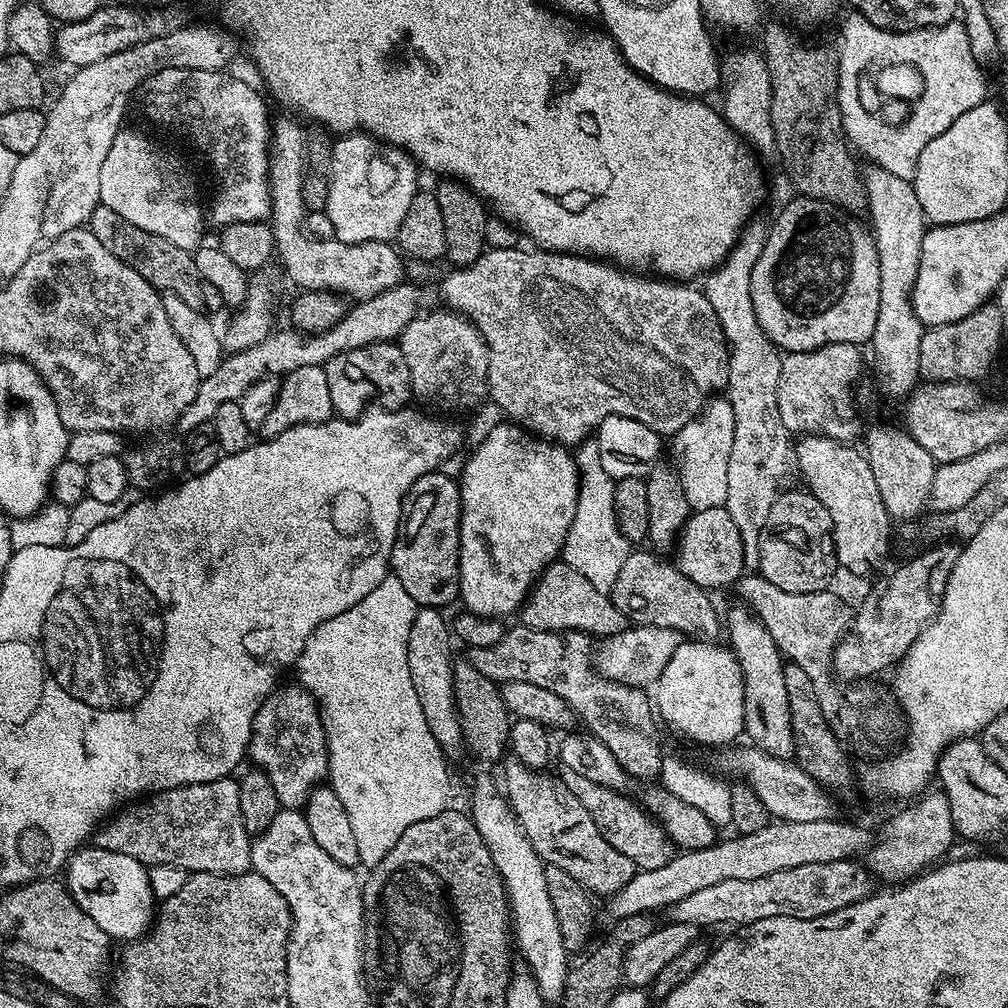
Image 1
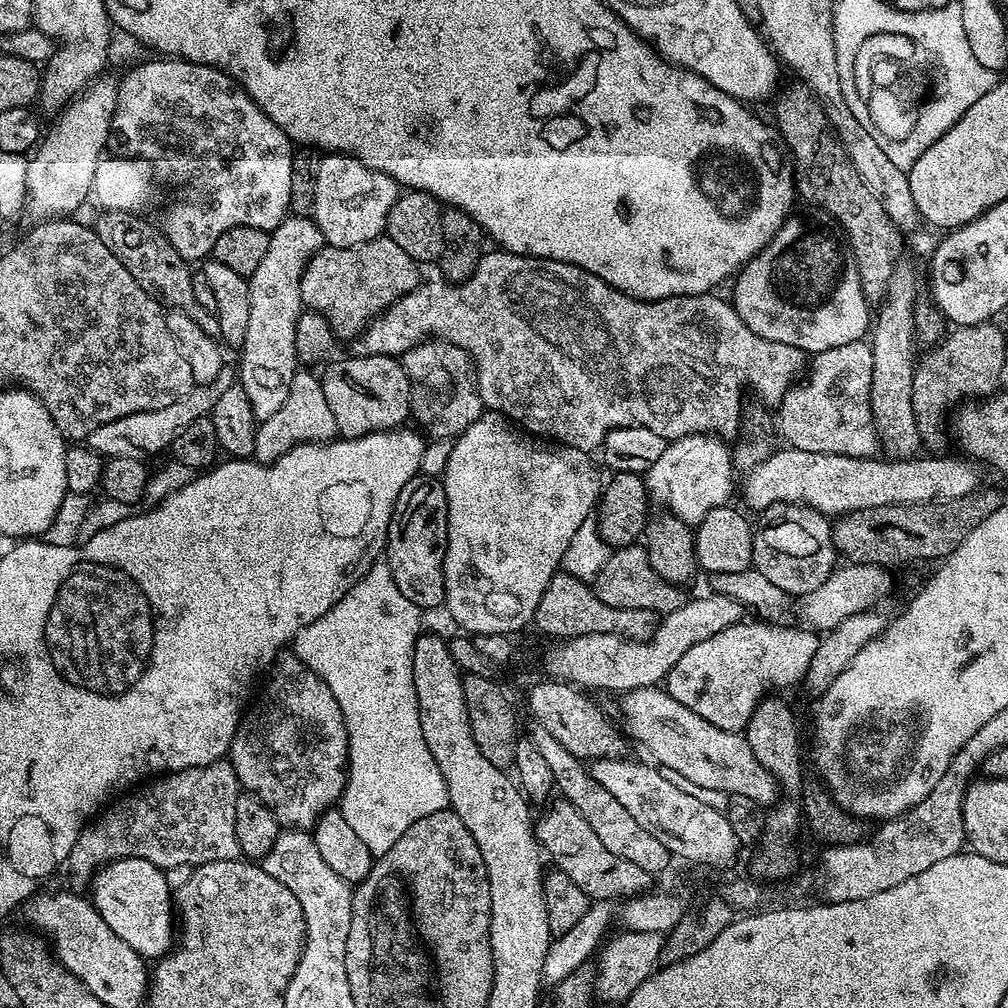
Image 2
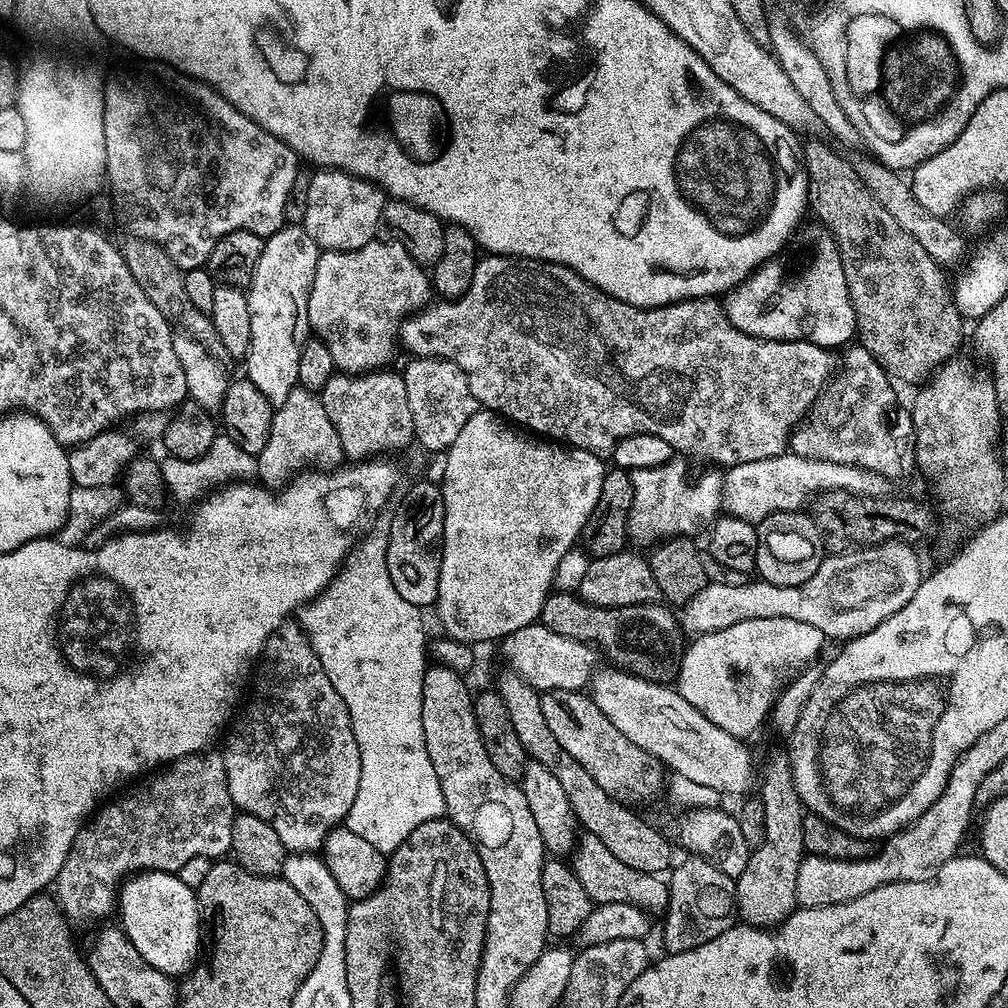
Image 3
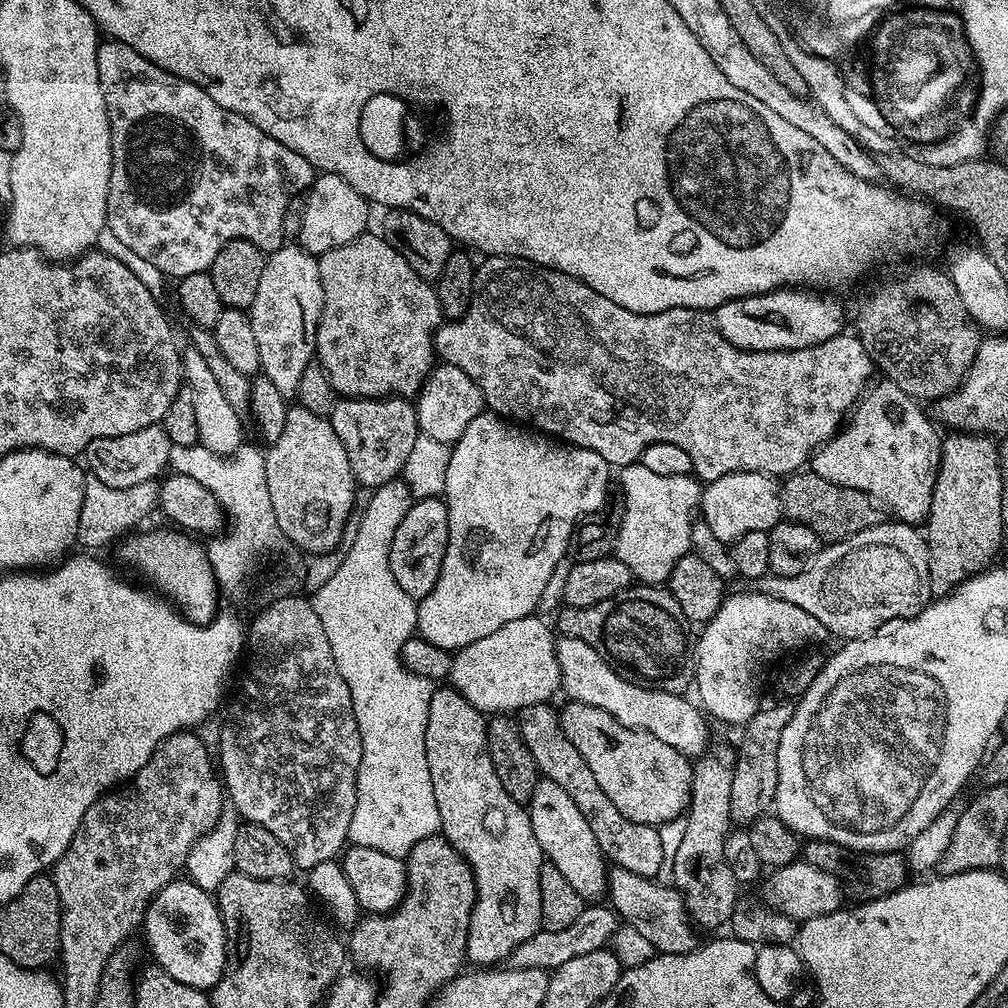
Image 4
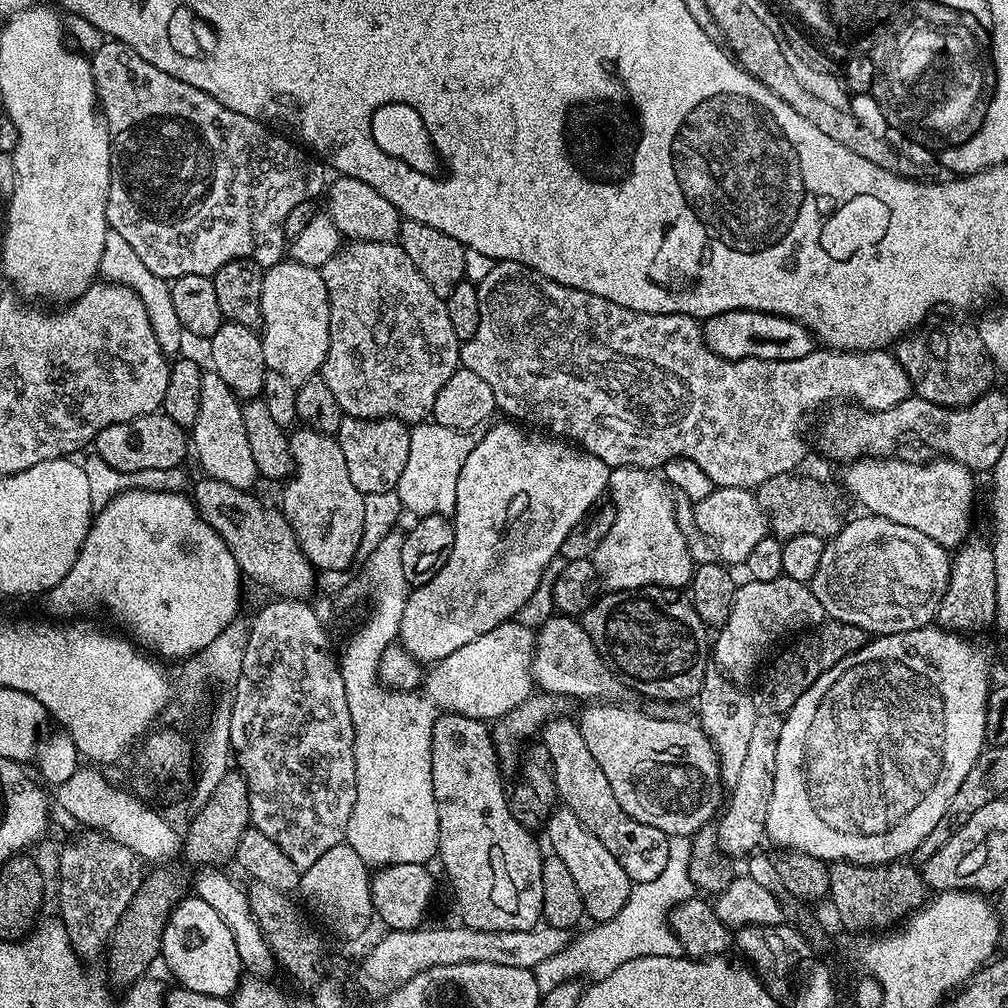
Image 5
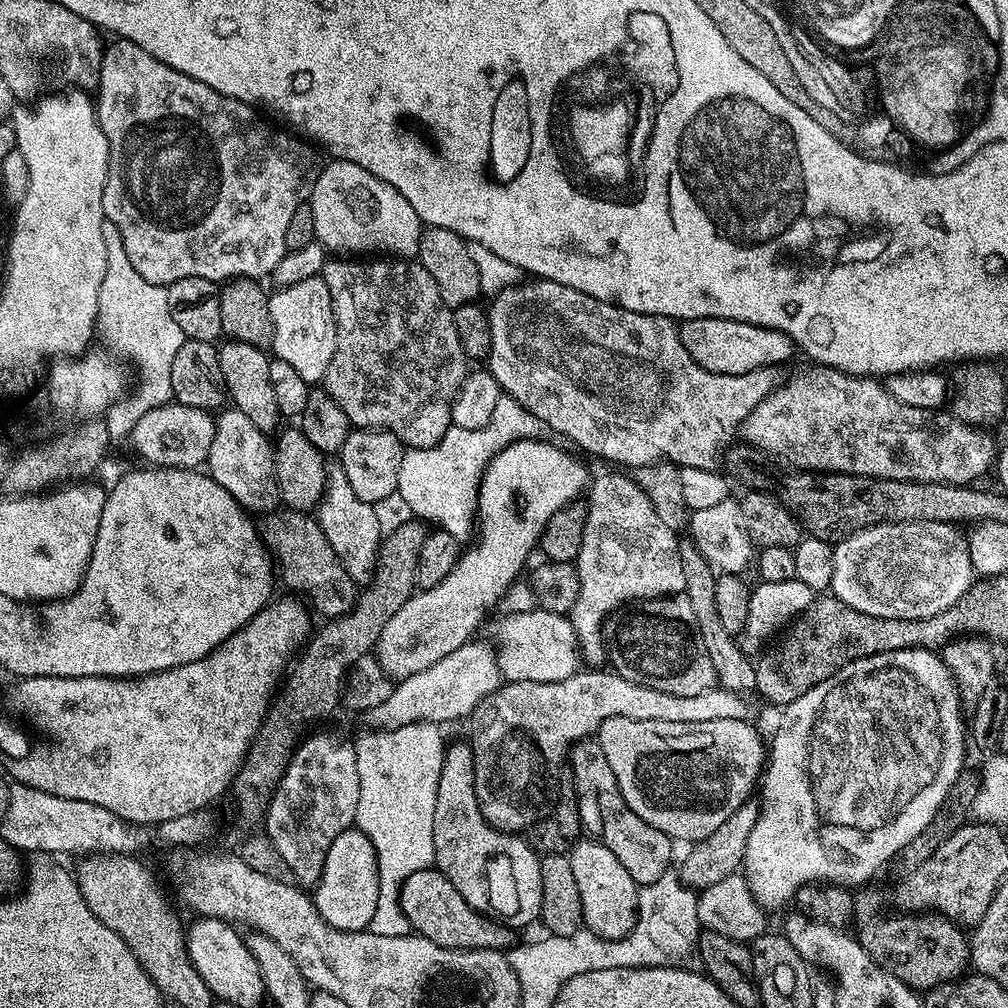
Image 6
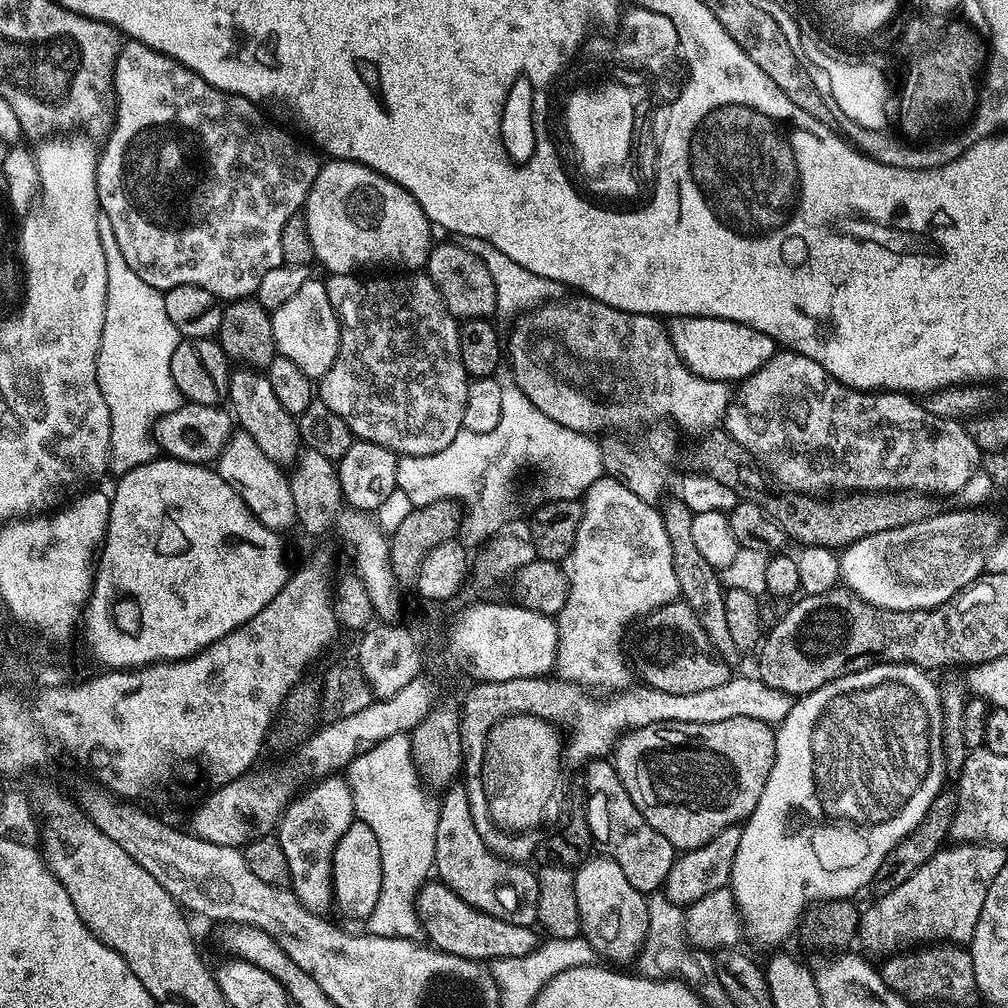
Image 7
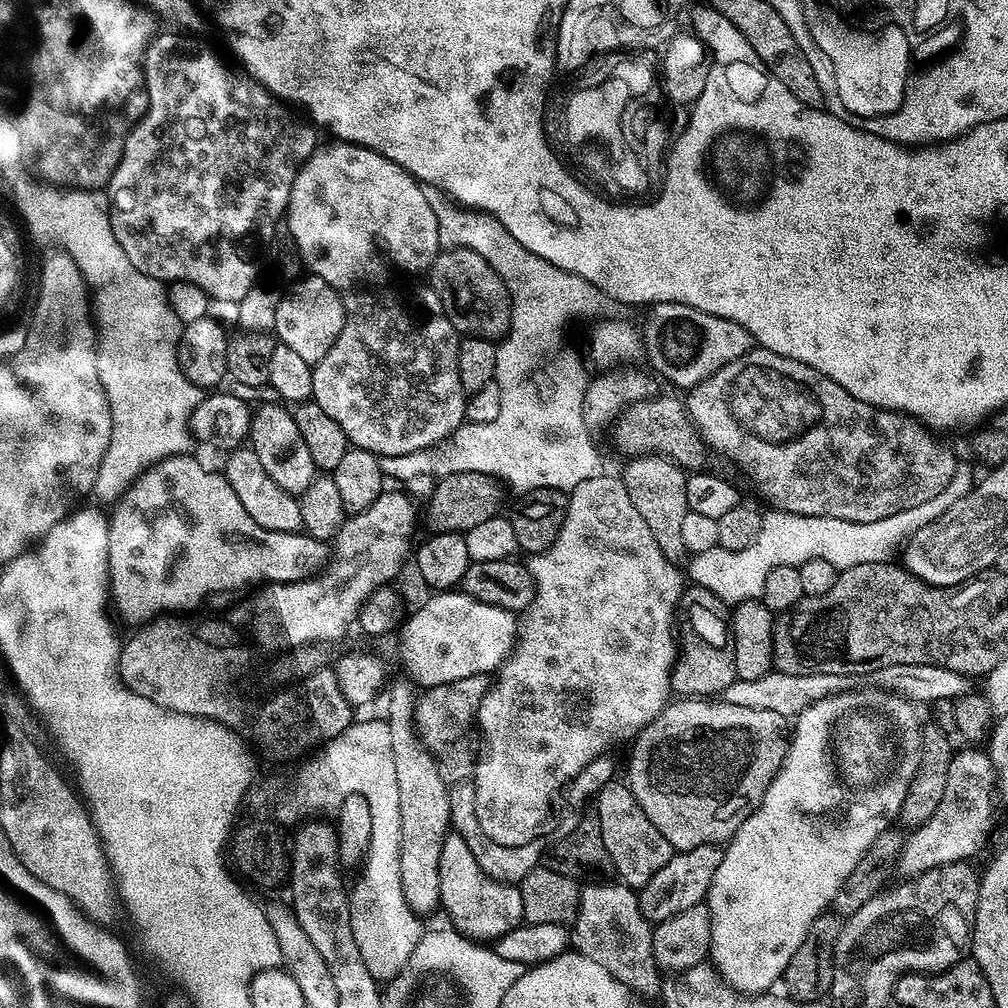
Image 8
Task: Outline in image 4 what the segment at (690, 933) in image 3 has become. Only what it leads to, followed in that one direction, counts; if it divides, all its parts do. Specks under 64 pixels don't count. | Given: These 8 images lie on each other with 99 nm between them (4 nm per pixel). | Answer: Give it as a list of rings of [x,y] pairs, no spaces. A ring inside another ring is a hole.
[[[720,748],[713,760],[695,761],[692,777],[692,802],[686,813],[686,834],[678,846],[678,854],[670,858],[671,883],[684,895],[688,915],[697,929],[720,928],[729,923],[738,899],[734,870],[724,853],[726,838],[733,827],[730,814],[730,782],[734,752]]]

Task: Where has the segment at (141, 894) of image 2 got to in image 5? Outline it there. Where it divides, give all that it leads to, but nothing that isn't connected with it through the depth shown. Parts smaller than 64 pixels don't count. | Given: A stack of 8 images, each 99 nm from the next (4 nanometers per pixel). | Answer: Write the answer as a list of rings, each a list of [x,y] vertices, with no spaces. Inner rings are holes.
[[[195,894],[185,895],[170,914],[162,934],[160,956],[172,971],[175,983],[198,994],[231,997],[242,979],[238,946],[234,946],[230,929],[224,925],[222,918],[218,918],[217,912]]]

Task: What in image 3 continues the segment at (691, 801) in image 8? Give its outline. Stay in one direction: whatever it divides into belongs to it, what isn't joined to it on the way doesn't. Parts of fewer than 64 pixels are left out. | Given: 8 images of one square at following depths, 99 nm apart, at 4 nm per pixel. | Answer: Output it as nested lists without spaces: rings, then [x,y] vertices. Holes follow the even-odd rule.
[[[550,690],[541,695],[542,714],[558,738],[558,746],[584,767],[586,774],[606,790],[615,800],[629,806],[644,804],[655,798],[666,784],[666,769],[658,758],[646,754],[642,746],[634,746],[602,710],[583,691]]]

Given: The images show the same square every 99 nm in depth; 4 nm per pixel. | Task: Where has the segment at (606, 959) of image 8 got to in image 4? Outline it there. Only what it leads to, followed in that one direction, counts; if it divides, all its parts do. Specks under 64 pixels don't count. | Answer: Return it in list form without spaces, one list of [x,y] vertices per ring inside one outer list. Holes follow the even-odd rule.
[[[542,778],[526,807],[530,826],[534,826],[534,838],[538,838],[538,846],[542,846],[545,861],[562,870],[585,902],[599,901],[608,891],[609,865],[598,846],[598,838],[594,838],[594,830],[590,830],[590,822],[586,822],[582,810],[574,806],[574,798],[570,798],[558,782]]]

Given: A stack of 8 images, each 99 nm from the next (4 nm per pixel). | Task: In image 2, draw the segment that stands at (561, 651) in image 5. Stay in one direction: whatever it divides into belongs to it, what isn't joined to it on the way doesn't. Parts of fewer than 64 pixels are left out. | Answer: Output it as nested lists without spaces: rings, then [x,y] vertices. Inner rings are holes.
[[[663,687],[636,688],[623,693],[620,708],[628,723],[627,735],[637,740],[660,768],[678,770],[678,774],[729,796],[745,796],[758,806],[777,803],[778,781],[754,758],[747,740],[740,732],[727,732],[706,722],[694,710],[682,706]]]

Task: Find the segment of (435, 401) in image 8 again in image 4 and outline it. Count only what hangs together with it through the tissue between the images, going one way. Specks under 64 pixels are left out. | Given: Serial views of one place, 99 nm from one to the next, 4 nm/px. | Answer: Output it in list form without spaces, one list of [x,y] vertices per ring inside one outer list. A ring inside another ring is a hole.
[[[373,234],[362,235],[354,242],[350,242],[346,246],[338,246],[318,258],[320,262],[320,281],[322,282],[324,305],[320,311],[320,321],[318,322],[318,330],[316,331],[315,359],[326,370],[326,374],[330,378],[330,386],[334,386],[337,397],[351,398],[354,400],[383,398],[385,396],[412,398],[419,393],[420,387],[424,384],[424,379],[432,373],[433,367],[438,360],[434,341],[436,339],[436,332],[440,329],[442,323],[440,303],[436,297],[435,287],[433,287],[429,281],[423,280],[420,275],[412,269],[410,262],[406,262],[406,258],[402,258],[400,251],[390,242],[386,242],[383,235],[372,235]]]

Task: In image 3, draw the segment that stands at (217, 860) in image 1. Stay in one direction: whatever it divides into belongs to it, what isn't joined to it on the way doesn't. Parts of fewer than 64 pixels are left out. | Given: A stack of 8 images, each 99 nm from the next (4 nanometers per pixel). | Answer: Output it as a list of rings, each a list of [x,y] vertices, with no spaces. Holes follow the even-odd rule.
[[[216,750],[196,752],[193,756],[173,760],[171,764],[144,778],[149,780],[141,779],[129,796],[109,799],[84,821],[70,846],[70,854],[66,854],[66,862],[62,862],[62,870],[54,881],[54,895],[69,921],[104,920],[111,912],[113,915],[118,908],[118,893],[122,885],[141,872],[176,874],[181,871],[179,868],[186,867],[199,856],[220,858],[231,849],[232,827],[238,809],[230,798],[224,757],[219,751],[212,751]]]

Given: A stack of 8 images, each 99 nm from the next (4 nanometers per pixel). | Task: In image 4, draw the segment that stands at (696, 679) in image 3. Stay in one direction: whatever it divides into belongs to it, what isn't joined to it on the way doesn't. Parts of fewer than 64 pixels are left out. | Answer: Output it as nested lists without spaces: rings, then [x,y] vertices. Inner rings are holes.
[[[749,590],[738,596],[729,595],[724,604],[714,614],[714,618],[703,625],[701,634],[695,641],[696,675],[694,692],[700,695],[698,704],[713,721],[721,720],[724,724],[743,726],[762,707],[760,691],[764,688],[764,675],[775,660],[783,658],[787,652],[796,652],[807,644],[820,644],[829,639],[830,633],[814,614],[802,610],[802,606],[794,606],[794,602],[782,602],[782,598],[766,596],[755,590]]]

